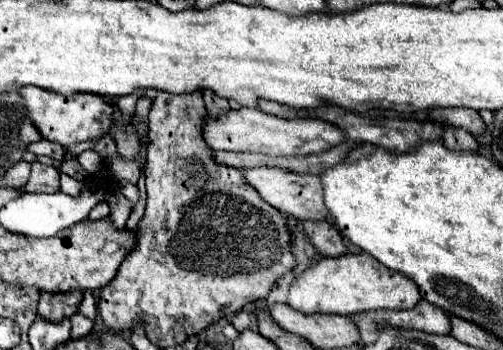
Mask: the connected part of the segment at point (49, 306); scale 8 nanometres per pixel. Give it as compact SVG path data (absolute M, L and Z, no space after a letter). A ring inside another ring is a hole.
M81 290L59 292L59 294L41 292L39 314L45 316L45 320L61 322L63 318L69 318L69 316L73 316L77 312L81 300L83 300L83 292Z

